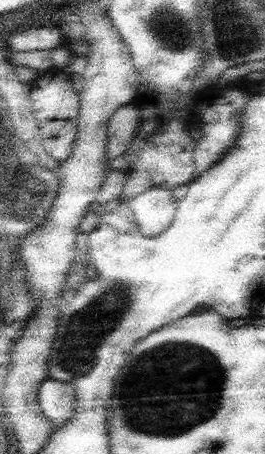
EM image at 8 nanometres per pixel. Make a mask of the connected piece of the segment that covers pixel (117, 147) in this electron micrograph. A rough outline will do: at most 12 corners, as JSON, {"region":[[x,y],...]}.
{"region":[[135,103],[117,109],[107,123],[107,168],[125,154],[139,121]]}

